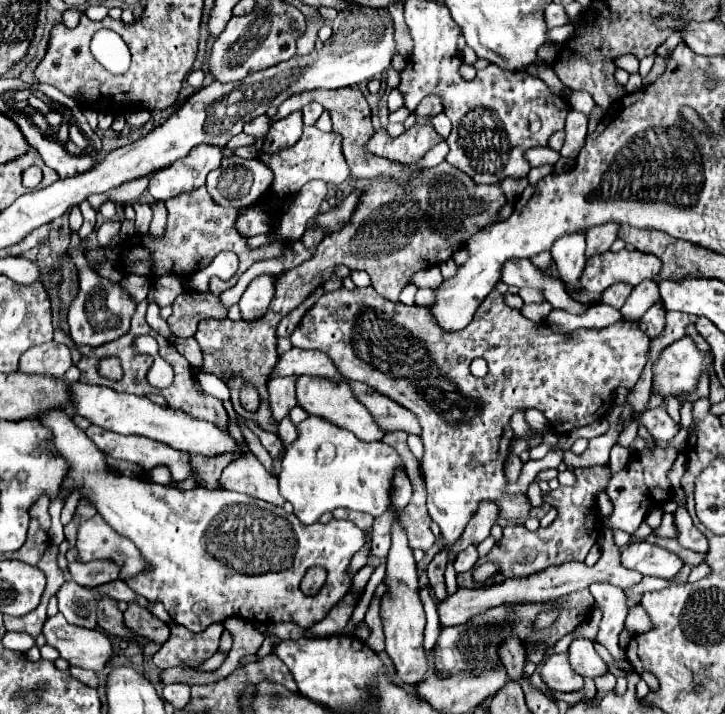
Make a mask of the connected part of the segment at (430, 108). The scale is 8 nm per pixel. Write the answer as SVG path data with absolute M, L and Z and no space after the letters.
M425 97L421 101L421 105L415 109L415 115L419 115L419 117L433 117L433 115L441 113L441 109L443 109L443 105L441 105L439 97Z

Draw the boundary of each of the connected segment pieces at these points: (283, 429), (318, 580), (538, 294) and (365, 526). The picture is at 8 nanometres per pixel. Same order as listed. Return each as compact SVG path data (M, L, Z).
M289 415L285 416L279 423L278 437L284 447L287 447L297 438L296 426L291 422Z
M313 567L313 569L307 569L303 581L301 581L301 589L305 593L317 593L323 583L325 583L325 577L327 577L327 571L323 567Z
M521 289L519 295L521 295L521 299L523 299L525 303L543 303L543 301L545 301L541 289Z
M349 511L347 513L347 519L349 521L353 521L359 529L363 529L363 531L371 531L371 527L373 527L373 519L375 517L371 517L371 515L367 515L367 513L355 513L355 511Z

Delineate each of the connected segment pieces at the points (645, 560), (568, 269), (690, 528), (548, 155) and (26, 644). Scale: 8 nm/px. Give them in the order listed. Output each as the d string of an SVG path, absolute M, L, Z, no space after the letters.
M639 541L639 543L631 543L623 553L621 553L621 561L627 569L635 569L641 575L653 575L653 577L661 577L661 579L671 579L675 577L681 567L683 567L683 559L677 557L675 553Z
M565 233L551 247L563 283L579 285L579 273L585 265L585 233Z
M679 507L679 511L675 513L675 523L677 523L677 529L679 529L679 545L685 547L685 549L695 549L695 553L707 553L709 545L707 545L707 539L705 535L693 525L687 509Z
M533 147L533 149L527 149L525 153L525 159L531 167L539 167L539 165L545 165L545 163L551 163L555 165L559 161L559 153L549 149L549 147Z
M19 631L19 633L7 633L7 635L3 637L3 645L5 645L7 649L27 653L27 651L35 645L35 639L33 639L29 633L23 633L23 631Z

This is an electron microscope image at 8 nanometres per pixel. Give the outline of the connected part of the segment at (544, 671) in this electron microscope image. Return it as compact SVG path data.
M567 651L553 653L545 659L541 667L541 679L553 691L569 693L583 689L583 677L571 669L567 655L569 655Z

